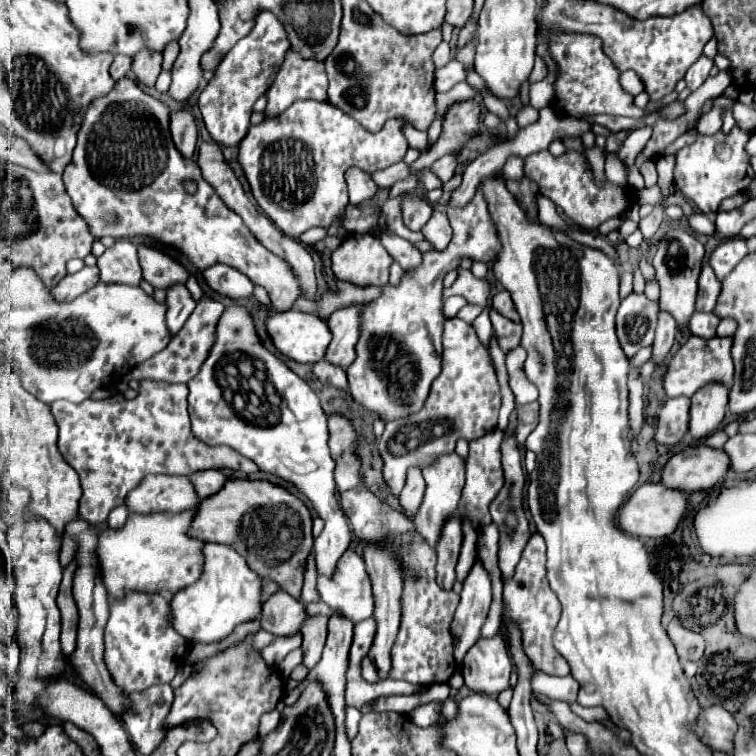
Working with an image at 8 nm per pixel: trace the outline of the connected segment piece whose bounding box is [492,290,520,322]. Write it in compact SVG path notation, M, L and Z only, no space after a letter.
M500 290L498 294L494 294L494 298L492 298L492 308L494 308L496 312L500 312L502 316L510 318L512 322L520 322L518 312L514 310L514 302L512 302L508 290Z

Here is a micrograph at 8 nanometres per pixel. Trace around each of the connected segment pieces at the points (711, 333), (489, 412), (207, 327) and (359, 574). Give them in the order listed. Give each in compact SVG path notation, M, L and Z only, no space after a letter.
M694 312L690 318L690 332L698 338L714 338L718 324L720 324L720 320L714 314Z
M458 318L446 320L442 348L442 372L434 378L422 410L406 418L386 422L386 428L378 440L378 448L384 458L384 480L394 494L402 492L406 470L410 466L428 466L438 456L454 452L458 438L464 436L470 442L496 428L500 388L490 354L478 340L474 328Z
M202 296L198 302L196 302L196 308L192 312L192 316L186 320L186 326L182 326L182 330L170 340L170 344L166 346L166 350L158 352L154 358L138 364L118 386L120 392L124 392L128 388L128 382L134 378L134 380L164 380L168 384L186 384L190 382L190 378L194 378L194 374L198 374L202 362L206 360L212 344L214 344L214 332L216 332L216 322L218 318L222 316L224 312L224 304L218 302L216 298L212 296Z
M352 548L346 550L346 554L342 554L342 560L338 560L338 566L334 568L334 578L326 578L326 576L318 574L316 590L318 590L318 596L322 602L326 602L330 608L346 614L346 618L350 618L354 624L370 618L374 612L374 596L372 596L366 568L364 568L364 560Z

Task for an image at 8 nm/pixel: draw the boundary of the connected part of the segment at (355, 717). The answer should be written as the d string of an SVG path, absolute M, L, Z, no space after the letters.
M346 708L346 734L352 740L356 730L358 730L358 722L362 718L362 712L358 708Z

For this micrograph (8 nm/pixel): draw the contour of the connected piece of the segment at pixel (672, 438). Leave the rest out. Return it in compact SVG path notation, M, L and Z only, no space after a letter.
M672 398L666 400L660 408L660 422L656 430L656 440L666 446L678 444L688 432L690 420L690 398Z

